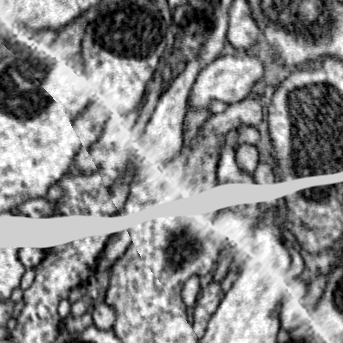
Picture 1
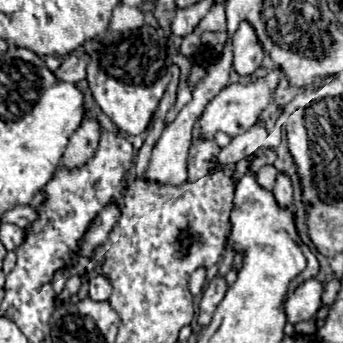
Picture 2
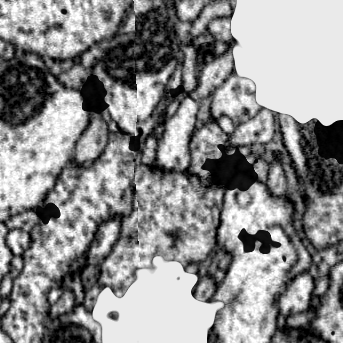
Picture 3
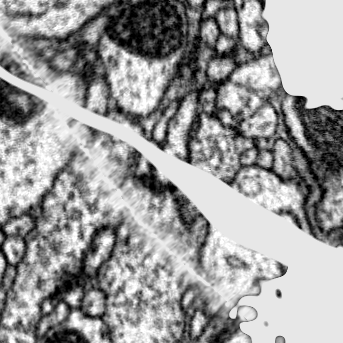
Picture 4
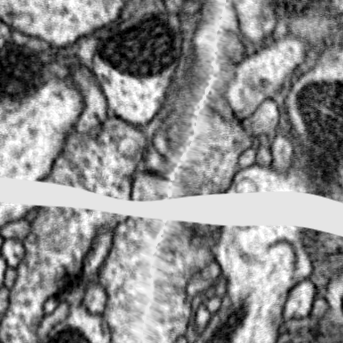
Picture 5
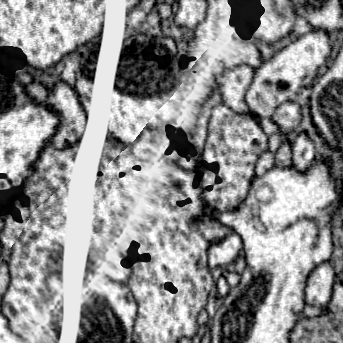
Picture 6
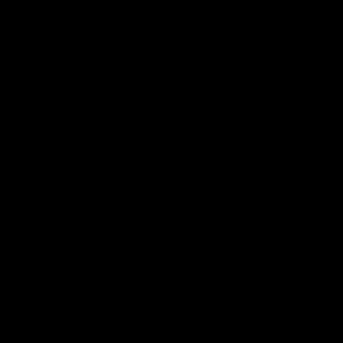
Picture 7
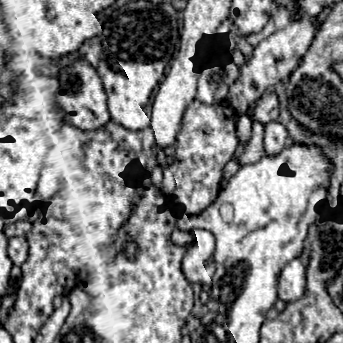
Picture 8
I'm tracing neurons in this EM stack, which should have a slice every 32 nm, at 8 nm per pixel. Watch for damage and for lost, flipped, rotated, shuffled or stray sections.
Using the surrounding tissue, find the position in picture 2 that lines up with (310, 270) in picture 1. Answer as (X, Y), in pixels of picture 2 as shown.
(326, 274)

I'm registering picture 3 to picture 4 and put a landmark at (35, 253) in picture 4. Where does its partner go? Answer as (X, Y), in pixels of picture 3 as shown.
(39, 246)

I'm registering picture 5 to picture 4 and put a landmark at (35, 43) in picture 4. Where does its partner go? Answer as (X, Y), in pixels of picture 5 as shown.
(38, 44)

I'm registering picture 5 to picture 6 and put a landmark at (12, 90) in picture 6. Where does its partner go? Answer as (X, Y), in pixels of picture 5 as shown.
(30, 69)

